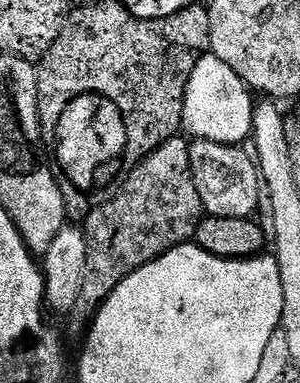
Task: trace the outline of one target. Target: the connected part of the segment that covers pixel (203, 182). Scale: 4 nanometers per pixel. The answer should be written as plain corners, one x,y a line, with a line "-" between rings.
198,139
190,142
189,163
193,183
197,187
197,195
201,195
201,203
204,210
212,217
228,217
229,219
241,219
242,217
254,218
255,208
261,205
261,178
250,152
238,145
222,145
212,141
201,141

